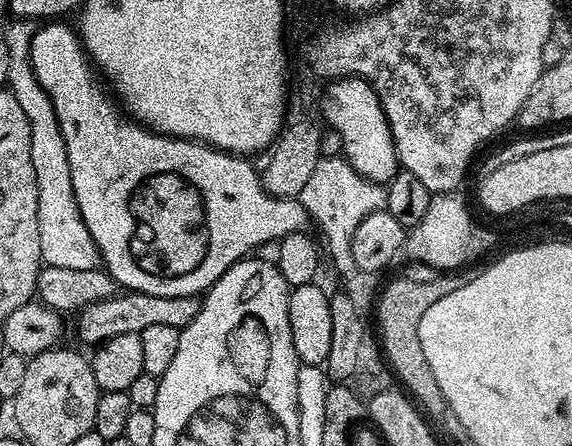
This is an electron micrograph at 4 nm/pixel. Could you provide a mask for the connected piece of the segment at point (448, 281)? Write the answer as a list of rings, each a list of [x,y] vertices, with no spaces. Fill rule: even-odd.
[[[443,273],[438,276],[440,279],[395,279],[384,289],[379,299],[377,339],[381,344],[382,358],[391,362],[396,377],[403,382],[402,390],[428,416],[441,416],[448,405],[441,393],[441,385],[437,385],[437,377],[433,377],[433,369],[429,369],[429,361],[425,361],[425,349],[421,349],[419,340],[419,326],[429,305],[437,305],[441,297],[453,293],[453,289],[461,289],[467,283],[468,276],[459,274],[463,273]]]

